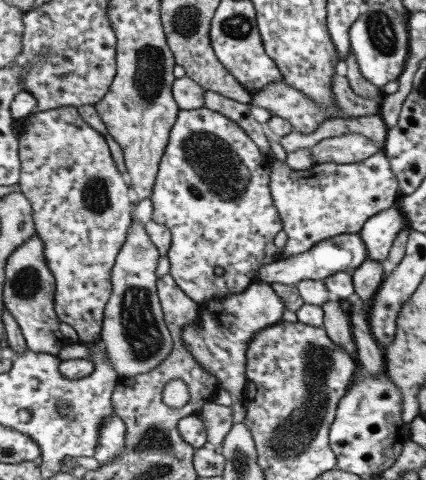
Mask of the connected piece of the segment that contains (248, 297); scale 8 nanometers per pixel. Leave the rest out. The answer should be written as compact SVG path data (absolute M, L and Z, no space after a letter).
M252 282L241 292L200 304L198 321L183 325L180 339L197 364L215 377L219 388L226 390L233 401L238 401L244 394L246 384L244 372L248 342L254 338L254 332L279 321L283 311L283 303L271 286Z

